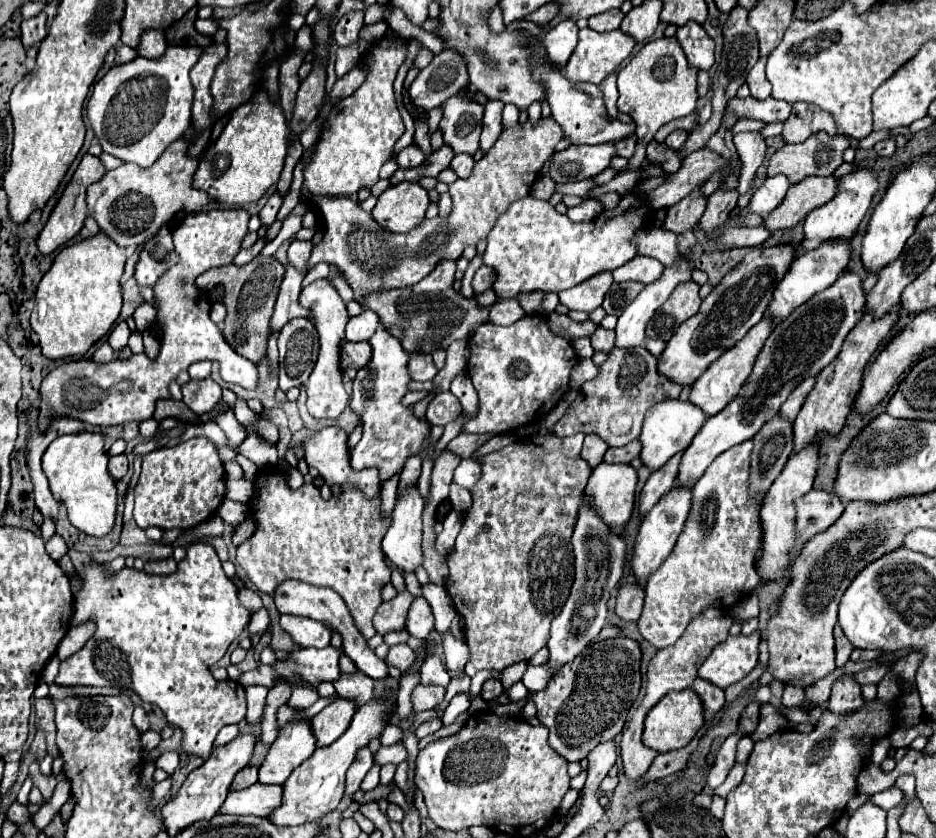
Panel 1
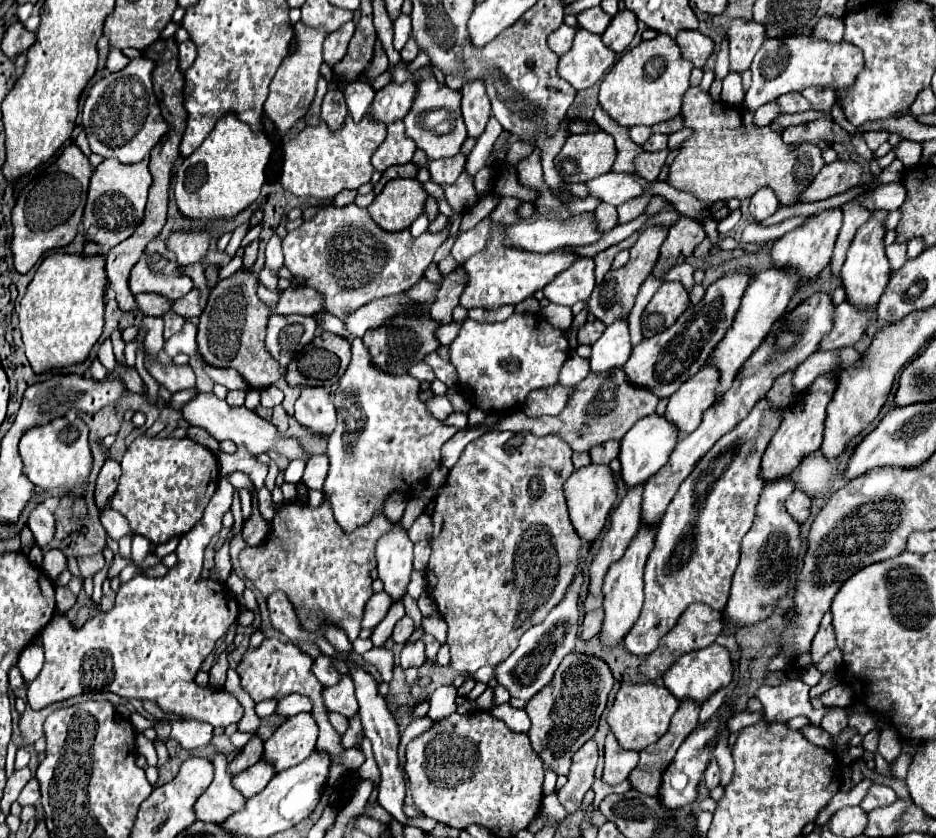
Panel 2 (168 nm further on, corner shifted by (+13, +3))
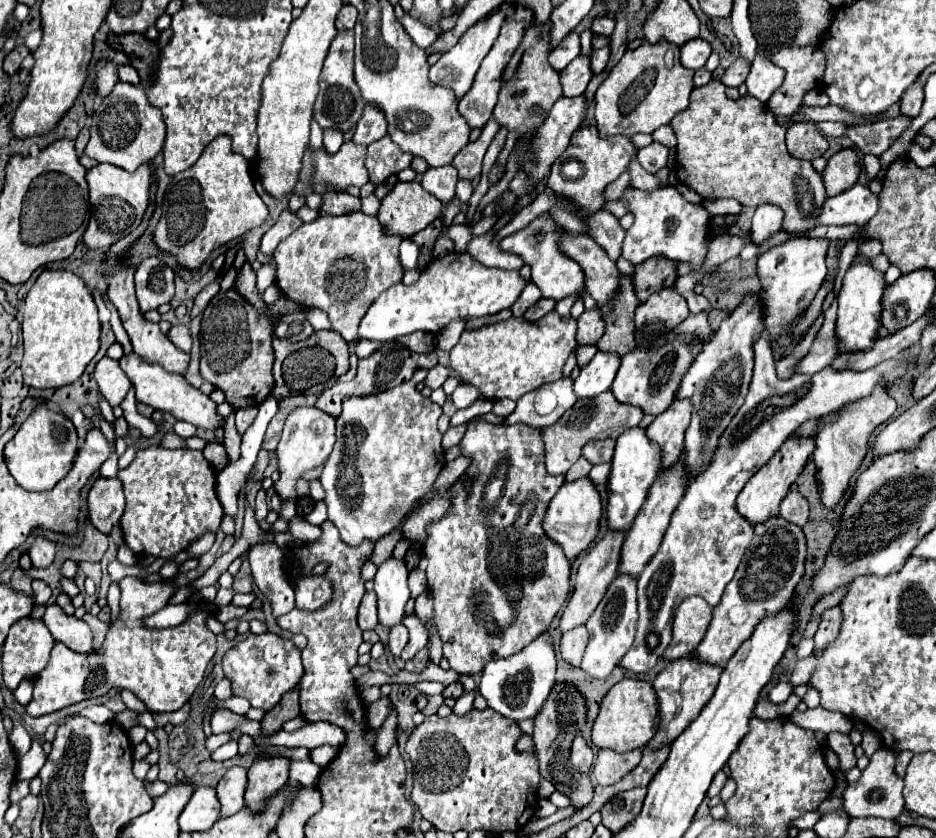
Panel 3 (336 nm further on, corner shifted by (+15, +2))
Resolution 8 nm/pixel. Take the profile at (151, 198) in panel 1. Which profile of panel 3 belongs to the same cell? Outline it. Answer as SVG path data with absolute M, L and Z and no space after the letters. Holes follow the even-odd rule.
M98 163L96 167L88 169L86 181L90 187L90 205L92 217L88 229L82 237L84 245L90 249L106 249L118 239L130 235L142 221L144 211L148 207L148 187L150 187L150 167L140 165L134 173L128 173L110 163Z

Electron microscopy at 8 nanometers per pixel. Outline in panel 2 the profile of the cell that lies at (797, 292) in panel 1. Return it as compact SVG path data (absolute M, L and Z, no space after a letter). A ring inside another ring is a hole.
M774 268L756 274L754 280L748 284L748 288L746 288L746 292L740 300L740 308L736 312L734 324L728 328L726 336L720 340L716 350L710 354L710 360L706 360L708 366L714 366L714 368L718 366L720 368L720 386L716 388L716 398L722 398L724 392L730 390L730 384L732 384L734 376L738 374L738 370L742 368L744 360L748 360L752 356L752 352L766 338L766 334L774 326L774 322L784 314L786 304L790 302L792 294L796 292L798 286L800 286L798 276L794 276L792 272L774 270Z

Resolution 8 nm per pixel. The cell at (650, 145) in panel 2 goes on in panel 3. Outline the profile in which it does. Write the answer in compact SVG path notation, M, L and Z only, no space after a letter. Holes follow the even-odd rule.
M654 141L638 149L638 161L648 173L656 173L658 169L662 169L666 165L666 159L668 159L668 147L664 147L662 143Z

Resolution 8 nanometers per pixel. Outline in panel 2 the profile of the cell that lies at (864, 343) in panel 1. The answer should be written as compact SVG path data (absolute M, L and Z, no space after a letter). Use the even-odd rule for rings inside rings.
M832 374L818 376L814 380L814 384L810 386L810 390L798 400L798 404L794 404L790 408L790 412L786 412L778 432L772 436L768 448L762 456L760 478L764 482L774 482L778 478L786 478L802 462L802 458L806 458L808 454L812 454L820 448L822 432L824 432L824 420L826 420L826 406L832 400L834 390L836 390L836 380L832 378Z

